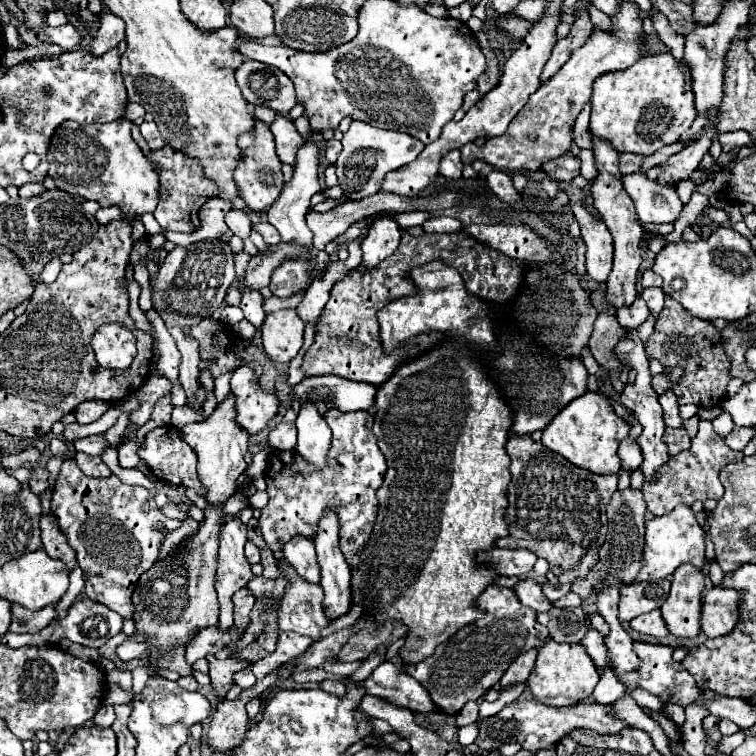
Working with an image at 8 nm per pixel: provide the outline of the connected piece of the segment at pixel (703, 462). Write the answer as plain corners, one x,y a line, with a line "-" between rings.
701,420
698,426
698,434
692,438
691,446
678,456
672,456
670,462
666,462
666,466
662,466
662,470
658,470
658,480
656,482
644,482
642,486
642,494
646,500
648,510
654,516
662,516
668,514
670,510
674,510
678,504
692,504
694,500
720,500
724,494
724,486
720,486
718,482
718,472
734,460
742,460
744,454
730,450
724,439
718,435
712,426
711,421

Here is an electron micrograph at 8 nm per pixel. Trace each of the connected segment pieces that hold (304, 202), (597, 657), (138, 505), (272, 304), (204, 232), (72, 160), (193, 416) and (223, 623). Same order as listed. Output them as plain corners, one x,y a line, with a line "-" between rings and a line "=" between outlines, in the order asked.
306,140
296,154
296,164
294,164
294,174
292,180
284,184
278,200
274,202
274,206
268,210
268,222
278,230
281,236
281,242
300,242
304,246
310,246
310,230
304,222
306,212
310,210
310,198
320,190
318,184
318,154
320,154
320,146
316,140
=
588,630
586,638
582,638
582,646
586,648
588,656
594,660
596,668
602,672
602,668
610,668
606,662
606,646
604,646
604,636
596,630
=
74,458
64,460
52,494
52,512
76,552
76,560
84,572
86,596
124,618
132,618
130,598
136,582
158,558
162,532
156,530
156,524
172,530
180,522
166,518
146,488
122,484
114,474
108,478
90,478
78,468
=
298,292
298,294
292,294
290,298
270,296
270,298
264,300
264,310
266,310
266,312
276,312
276,310
280,310
280,308
296,308
296,306
302,302
304,294
306,294
306,292
=
210,198
200,210
200,228
192,233
167,231
164,236
166,240
187,247
196,242
210,241
216,238
217,241
228,242
232,236
230,228
226,226
224,218
226,212
232,208
228,200
222,198
=
118,118
106,124
80,126
74,120
62,122
54,132
48,148
48,176
56,182
56,188
68,194
80,194
88,200
100,202
100,206
118,204
124,218
154,212
158,204
158,174
134,142
130,130
134,122
=
184,404
182,408
176,408
174,414
172,414
172,426
176,428
182,428
186,426
188,422
202,422
204,420
204,410
196,410
192,408
190,404
=
240,520
226,522
220,530
220,548
218,548
218,570
216,570
216,592
220,600
220,620
218,628
226,630
234,624
232,612
232,594
248,584
254,576
252,566
244,556
246,544
246,524

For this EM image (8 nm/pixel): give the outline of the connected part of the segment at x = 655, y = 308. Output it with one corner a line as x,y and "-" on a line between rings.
644,288
644,292
642,292
640,296
646,300
646,304
648,304
648,308
652,310
652,314
658,316
658,314
660,314
660,308
664,306
666,294
664,294
660,288

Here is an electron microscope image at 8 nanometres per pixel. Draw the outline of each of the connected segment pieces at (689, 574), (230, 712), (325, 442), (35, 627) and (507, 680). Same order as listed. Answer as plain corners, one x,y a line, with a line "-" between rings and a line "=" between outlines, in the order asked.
680,566
672,574
672,588
668,600
662,604
660,612
666,628
676,638
698,638
698,614
700,600
704,592
704,574
694,566
=
282,664
276,672
270,672
264,678
256,680
252,688
242,690
242,694
236,700
224,700
218,704
208,730
208,742
214,750
228,750
238,746
238,742
242,742
248,726
246,704
252,698
262,696
262,692
268,690
270,686
274,686
274,682
280,678
282,668
286,668
286,664
=
306,404
300,408
296,428
298,428
296,452
306,462
310,462
318,470
322,470
326,466
332,434
330,434
330,428
326,426
324,418
318,414
316,406
=
12,604
12,624
10,630
16,634
26,634
26,632
40,632
54,620
56,612
54,606
46,606
38,612
30,612
18,604
=
538,648
526,652
518,660
514,660
514,664
500,678
500,690
508,690
512,684
520,684
520,682
528,680
530,672
534,668
534,662
536,662
536,652
538,652

